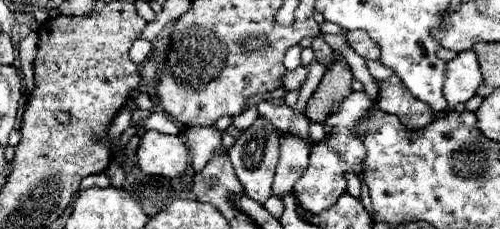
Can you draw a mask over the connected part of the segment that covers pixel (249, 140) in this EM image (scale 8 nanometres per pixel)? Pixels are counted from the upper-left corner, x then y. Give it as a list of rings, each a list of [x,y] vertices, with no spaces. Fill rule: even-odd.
[[[256,118],[256,122],[244,130],[234,146],[228,150],[228,156],[234,164],[236,176],[244,186],[244,192],[254,198],[256,202],[264,202],[266,198],[270,198],[270,186],[272,186],[272,178],[274,178],[274,170],[276,164],[280,160],[280,132],[276,130],[274,124],[266,124],[266,118]]]

